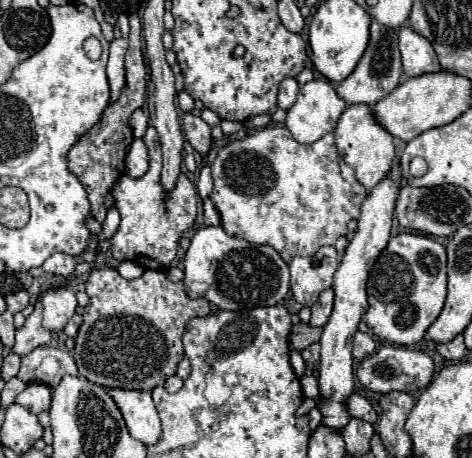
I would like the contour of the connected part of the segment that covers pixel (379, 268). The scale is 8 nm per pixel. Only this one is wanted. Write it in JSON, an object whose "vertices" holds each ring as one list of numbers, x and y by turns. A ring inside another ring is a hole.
{"vertices":[[399,233,391,237,371,269,367,281,369,309,363,315,363,321,381,341,393,345,415,345,425,337,445,303,445,261,445,247,431,237,413,233]]}

